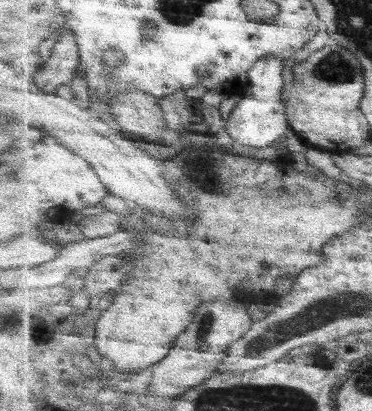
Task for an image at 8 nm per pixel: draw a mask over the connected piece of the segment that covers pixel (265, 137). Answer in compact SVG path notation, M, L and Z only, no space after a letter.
M279 57L261 59L249 71L249 89L243 95L228 120L227 132L236 143L248 147L270 147L279 139L290 133L291 119L288 115L287 103L284 99L285 88L288 86L284 77L285 60Z

